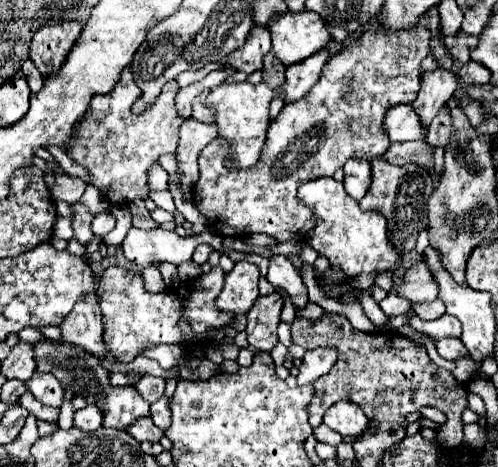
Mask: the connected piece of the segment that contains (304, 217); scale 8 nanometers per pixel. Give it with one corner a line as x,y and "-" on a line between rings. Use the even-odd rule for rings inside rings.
380,21
366,25
366,33
354,39
344,51
334,55
322,69
316,85
300,101
284,105
280,115
270,123
266,145
260,153
260,161
248,169
226,169
226,143
214,139
200,153
200,179
196,183
192,203
206,217
208,229
230,235
246,237
250,233
266,233
280,243
306,241
306,233
314,227
316,219
308,207
296,199
296,189
316,177
330,177
336,169
344,167
348,159
376,159
384,155
390,141
384,133
382,121
386,111
398,103
412,103
420,89
420,63
430,53
430,29
424,25
414,25
406,31
390,31

